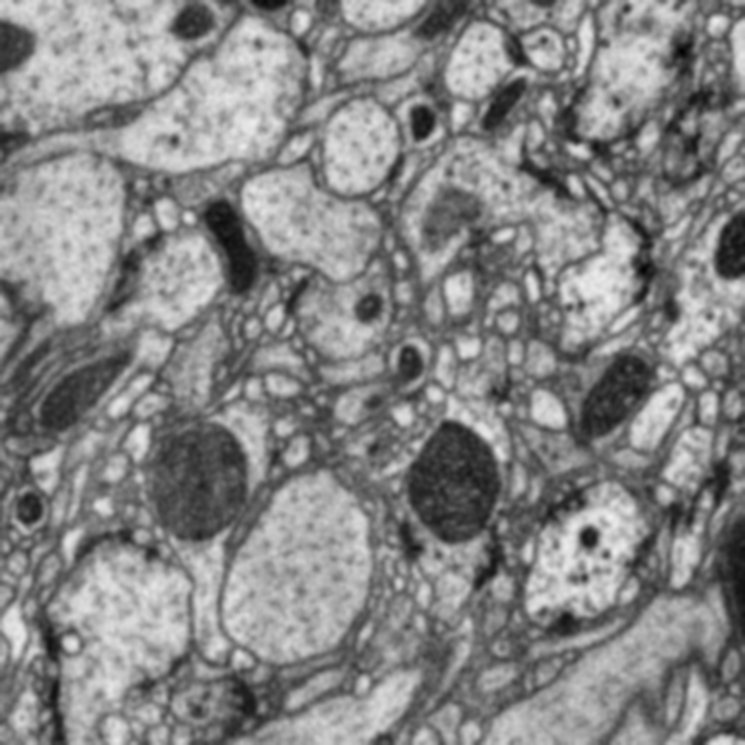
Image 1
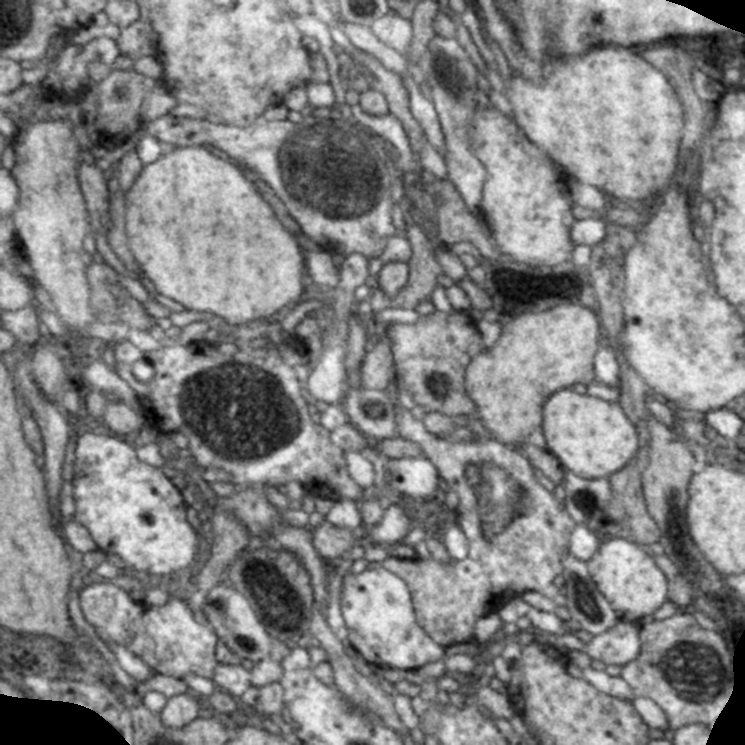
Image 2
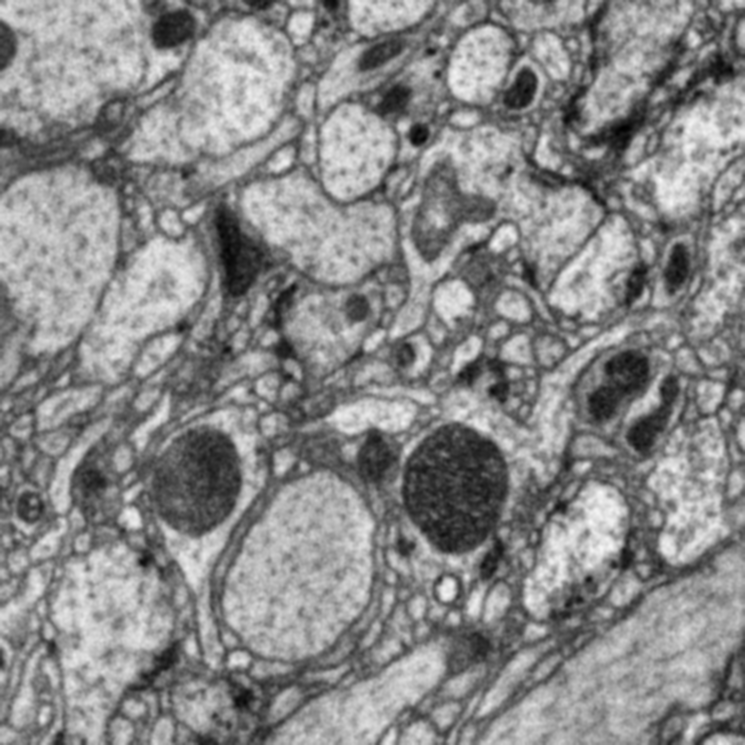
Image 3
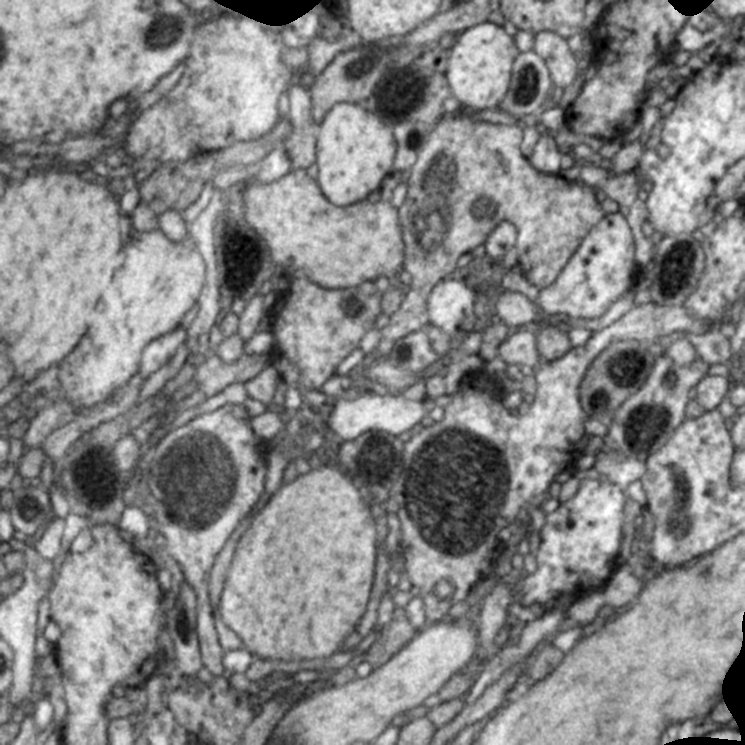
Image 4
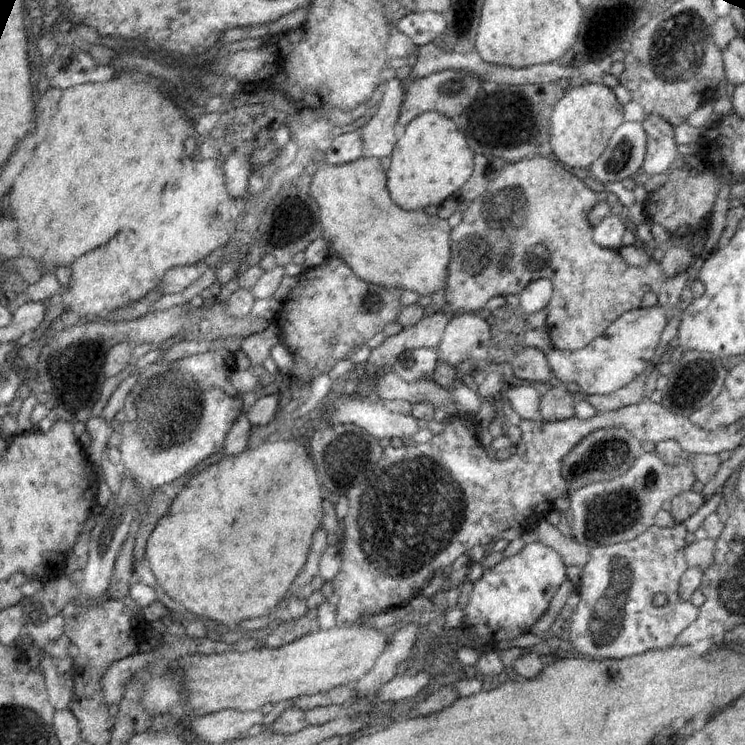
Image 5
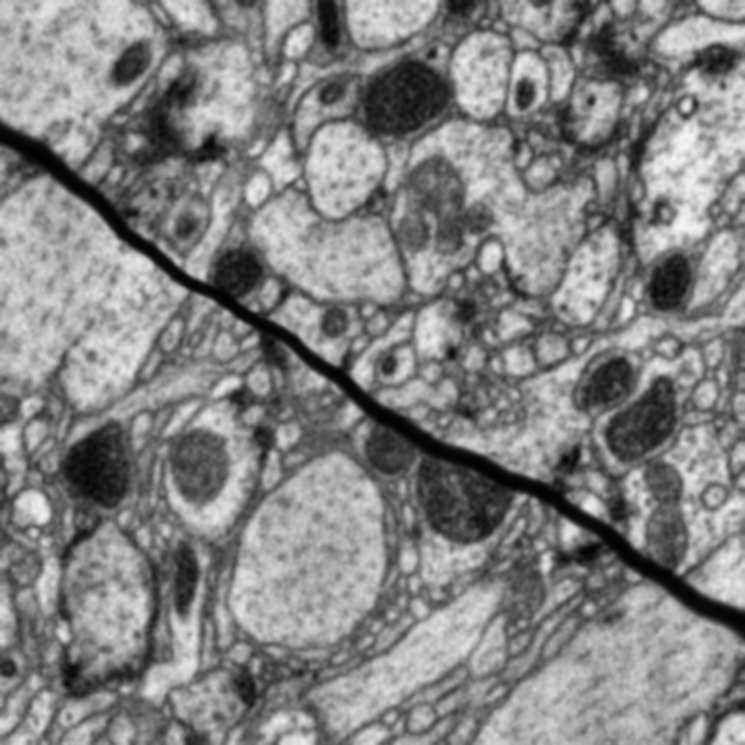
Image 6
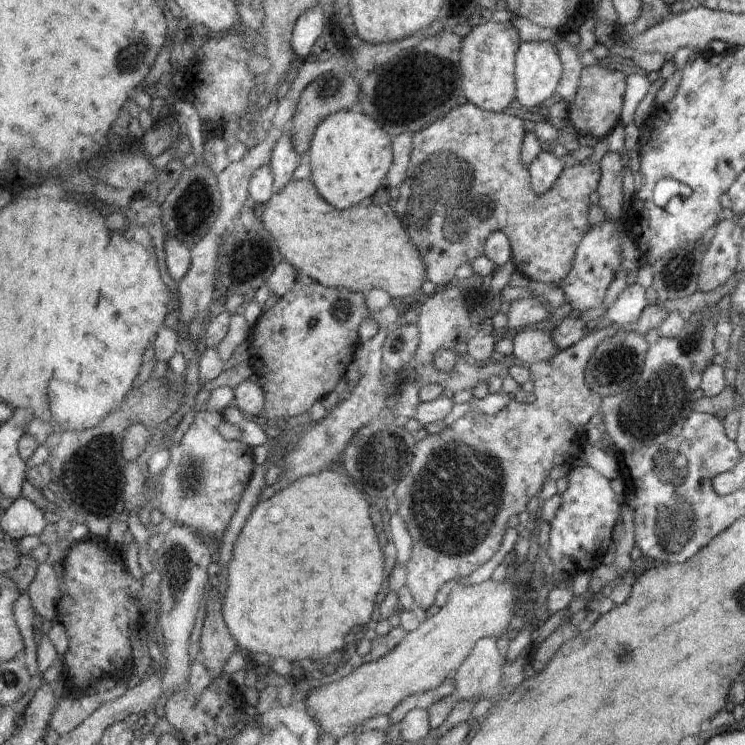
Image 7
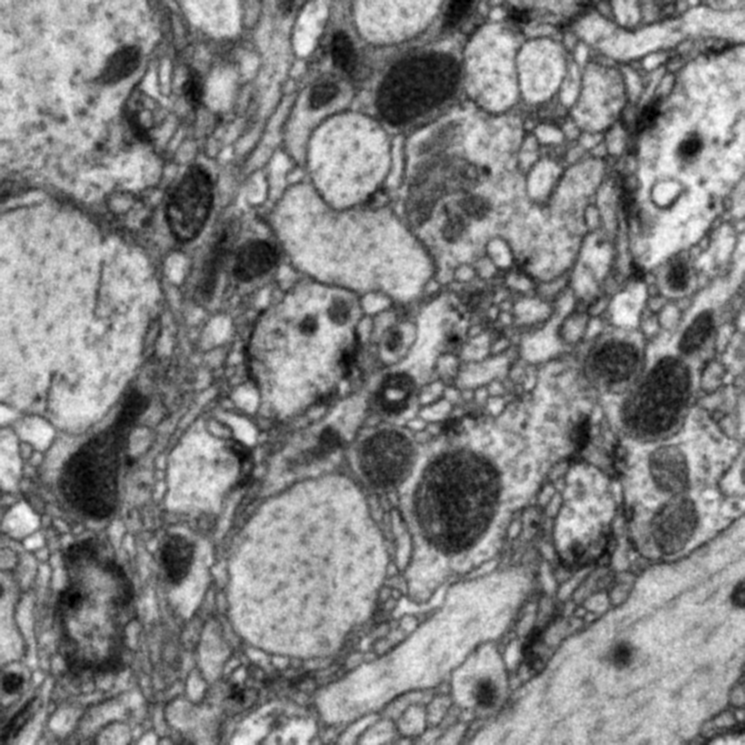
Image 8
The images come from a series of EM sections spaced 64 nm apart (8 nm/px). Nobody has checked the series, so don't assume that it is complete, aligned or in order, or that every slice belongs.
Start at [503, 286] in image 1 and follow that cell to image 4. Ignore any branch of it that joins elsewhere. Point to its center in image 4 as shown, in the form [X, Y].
[515, 310]

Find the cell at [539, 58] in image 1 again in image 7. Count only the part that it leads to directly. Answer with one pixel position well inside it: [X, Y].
[568, 56]

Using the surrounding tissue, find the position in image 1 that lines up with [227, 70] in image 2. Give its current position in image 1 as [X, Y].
[138, 612]

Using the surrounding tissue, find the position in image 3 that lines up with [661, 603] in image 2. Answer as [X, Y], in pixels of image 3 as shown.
[491, 23]

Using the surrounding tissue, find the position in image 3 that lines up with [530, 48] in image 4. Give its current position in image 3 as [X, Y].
[530, 48]

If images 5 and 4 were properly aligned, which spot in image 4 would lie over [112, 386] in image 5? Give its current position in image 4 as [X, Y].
[133, 476]

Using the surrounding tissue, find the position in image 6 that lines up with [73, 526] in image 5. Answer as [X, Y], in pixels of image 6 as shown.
[150, 613]

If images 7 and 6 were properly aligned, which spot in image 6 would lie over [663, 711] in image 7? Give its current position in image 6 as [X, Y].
[677, 690]

